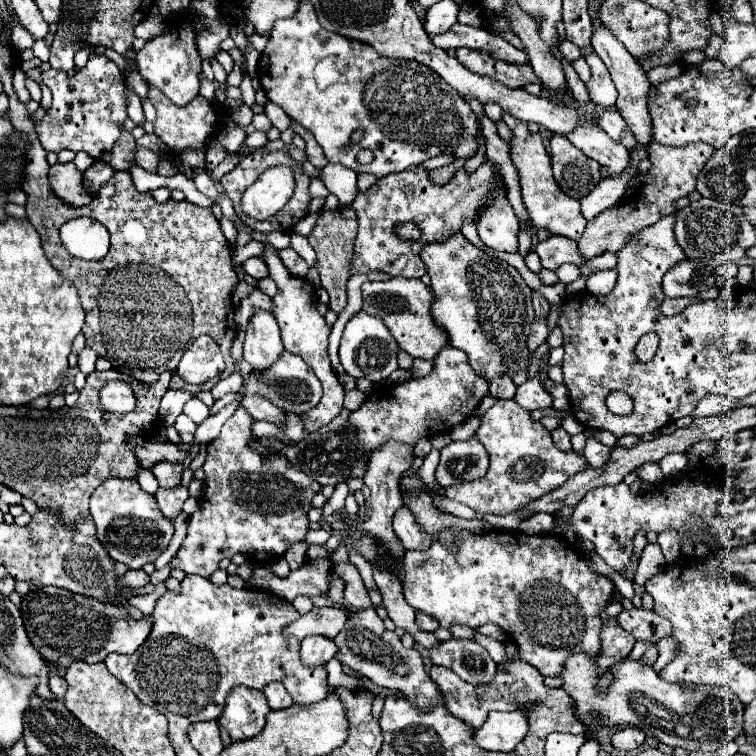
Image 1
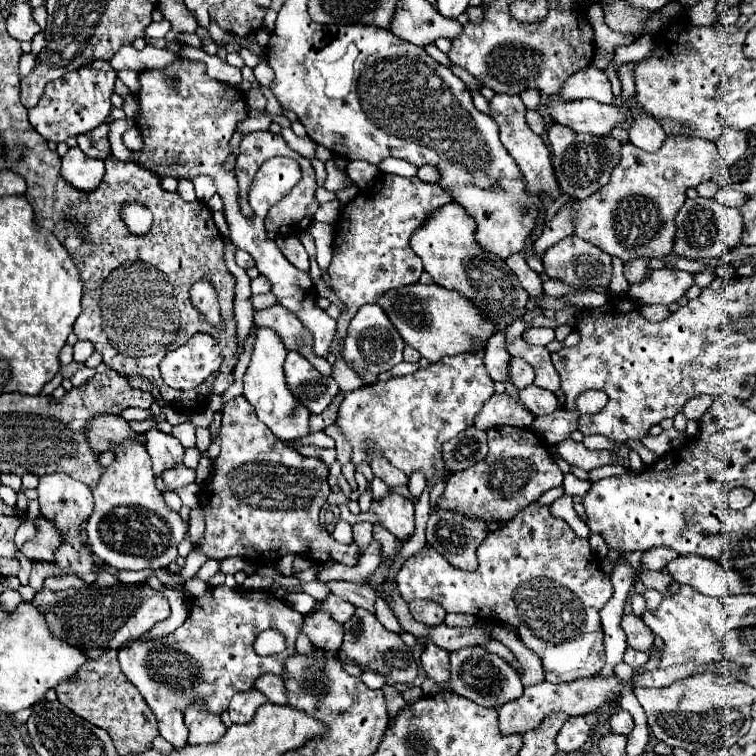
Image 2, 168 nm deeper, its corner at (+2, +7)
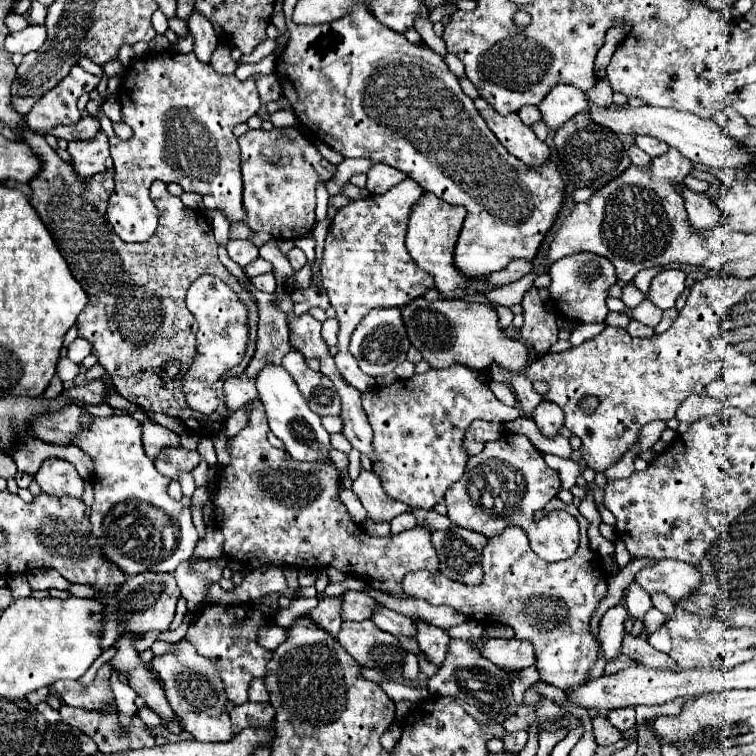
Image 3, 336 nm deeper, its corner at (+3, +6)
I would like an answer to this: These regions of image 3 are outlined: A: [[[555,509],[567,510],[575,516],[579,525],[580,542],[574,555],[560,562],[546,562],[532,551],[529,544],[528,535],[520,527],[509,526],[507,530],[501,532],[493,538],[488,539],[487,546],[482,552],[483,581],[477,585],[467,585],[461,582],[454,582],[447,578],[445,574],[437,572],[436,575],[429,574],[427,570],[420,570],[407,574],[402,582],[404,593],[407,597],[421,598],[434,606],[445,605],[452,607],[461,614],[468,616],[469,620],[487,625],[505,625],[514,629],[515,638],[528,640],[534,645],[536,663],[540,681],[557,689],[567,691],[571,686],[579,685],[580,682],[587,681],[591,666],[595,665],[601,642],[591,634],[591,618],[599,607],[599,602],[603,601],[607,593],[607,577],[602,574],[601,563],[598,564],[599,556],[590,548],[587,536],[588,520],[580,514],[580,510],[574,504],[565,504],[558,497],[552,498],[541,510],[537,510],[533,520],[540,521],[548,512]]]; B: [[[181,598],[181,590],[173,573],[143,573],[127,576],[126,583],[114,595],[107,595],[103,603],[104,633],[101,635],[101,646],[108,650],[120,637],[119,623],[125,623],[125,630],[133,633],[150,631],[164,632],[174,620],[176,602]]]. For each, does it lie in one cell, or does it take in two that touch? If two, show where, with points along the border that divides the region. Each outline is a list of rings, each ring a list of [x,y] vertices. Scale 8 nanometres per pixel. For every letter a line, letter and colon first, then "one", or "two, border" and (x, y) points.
A: one
B: one

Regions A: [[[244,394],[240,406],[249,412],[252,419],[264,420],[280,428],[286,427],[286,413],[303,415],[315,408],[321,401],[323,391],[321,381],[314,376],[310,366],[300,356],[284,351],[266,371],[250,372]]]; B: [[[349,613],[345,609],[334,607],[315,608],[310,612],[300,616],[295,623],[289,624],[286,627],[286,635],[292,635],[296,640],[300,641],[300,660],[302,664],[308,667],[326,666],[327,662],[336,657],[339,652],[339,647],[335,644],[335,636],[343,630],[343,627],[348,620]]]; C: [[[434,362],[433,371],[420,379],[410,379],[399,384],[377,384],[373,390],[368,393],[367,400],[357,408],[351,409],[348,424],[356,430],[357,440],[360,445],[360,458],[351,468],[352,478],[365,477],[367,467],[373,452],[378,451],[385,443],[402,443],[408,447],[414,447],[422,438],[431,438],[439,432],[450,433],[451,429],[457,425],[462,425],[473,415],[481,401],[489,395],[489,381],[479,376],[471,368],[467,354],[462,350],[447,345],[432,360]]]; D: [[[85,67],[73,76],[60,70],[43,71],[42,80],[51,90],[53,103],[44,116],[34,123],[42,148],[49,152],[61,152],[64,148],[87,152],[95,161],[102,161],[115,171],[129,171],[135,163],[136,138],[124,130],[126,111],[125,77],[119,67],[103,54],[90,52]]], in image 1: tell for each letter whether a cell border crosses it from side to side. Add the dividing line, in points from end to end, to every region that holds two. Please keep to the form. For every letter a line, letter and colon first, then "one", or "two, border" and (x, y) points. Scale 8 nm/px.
A: two, border (244, 395), (260, 394), (286, 412)
B: two, border (333, 639), (320, 634), (311, 634), (300, 641)
C: one
D: two, border (123, 128), (109, 150), (104, 152), (98, 158), (99, 160)

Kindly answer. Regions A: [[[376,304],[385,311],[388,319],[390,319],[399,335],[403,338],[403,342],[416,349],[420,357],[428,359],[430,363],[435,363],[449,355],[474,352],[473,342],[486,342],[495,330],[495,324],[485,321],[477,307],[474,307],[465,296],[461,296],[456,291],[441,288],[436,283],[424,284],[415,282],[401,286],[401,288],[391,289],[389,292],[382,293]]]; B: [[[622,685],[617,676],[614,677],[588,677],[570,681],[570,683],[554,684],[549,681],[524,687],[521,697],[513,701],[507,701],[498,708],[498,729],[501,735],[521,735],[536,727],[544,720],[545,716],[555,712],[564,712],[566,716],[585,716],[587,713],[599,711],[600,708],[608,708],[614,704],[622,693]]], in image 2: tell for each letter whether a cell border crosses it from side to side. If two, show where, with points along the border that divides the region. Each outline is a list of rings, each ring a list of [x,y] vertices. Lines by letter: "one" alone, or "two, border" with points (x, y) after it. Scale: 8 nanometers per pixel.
A: one
B: one

